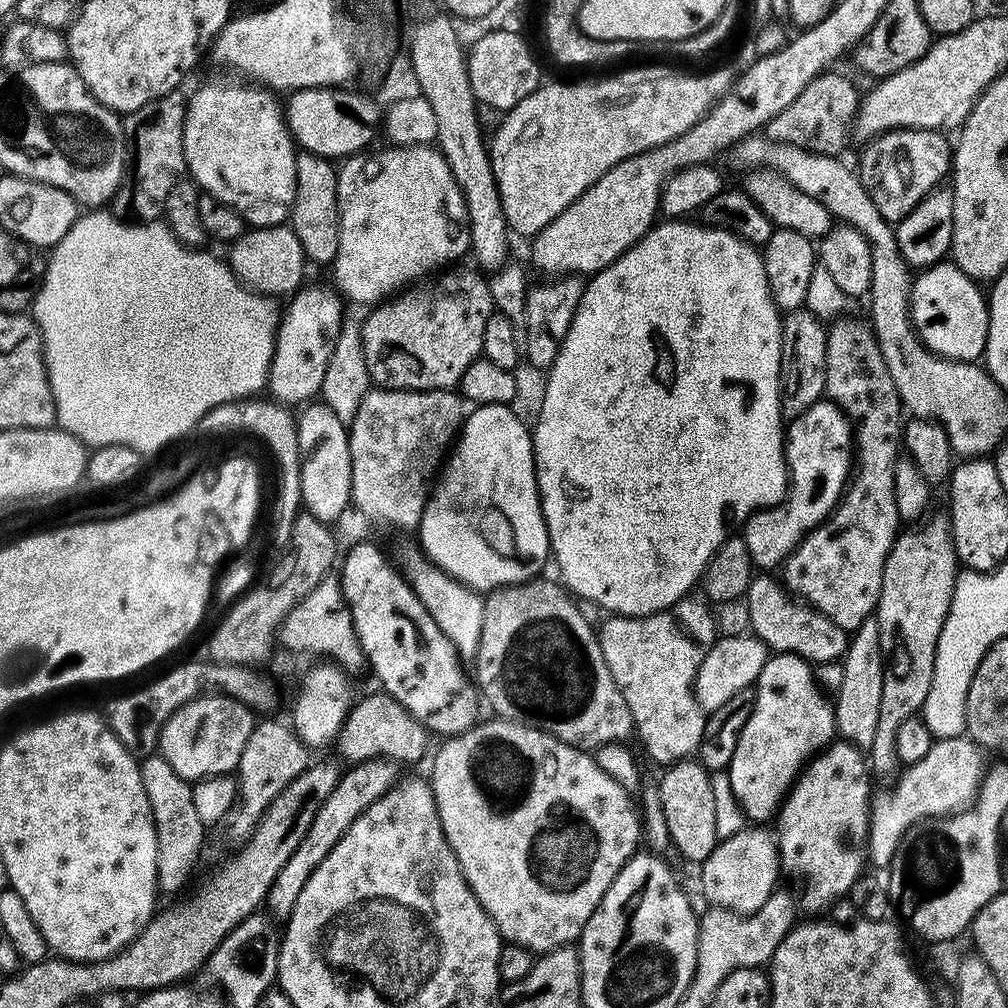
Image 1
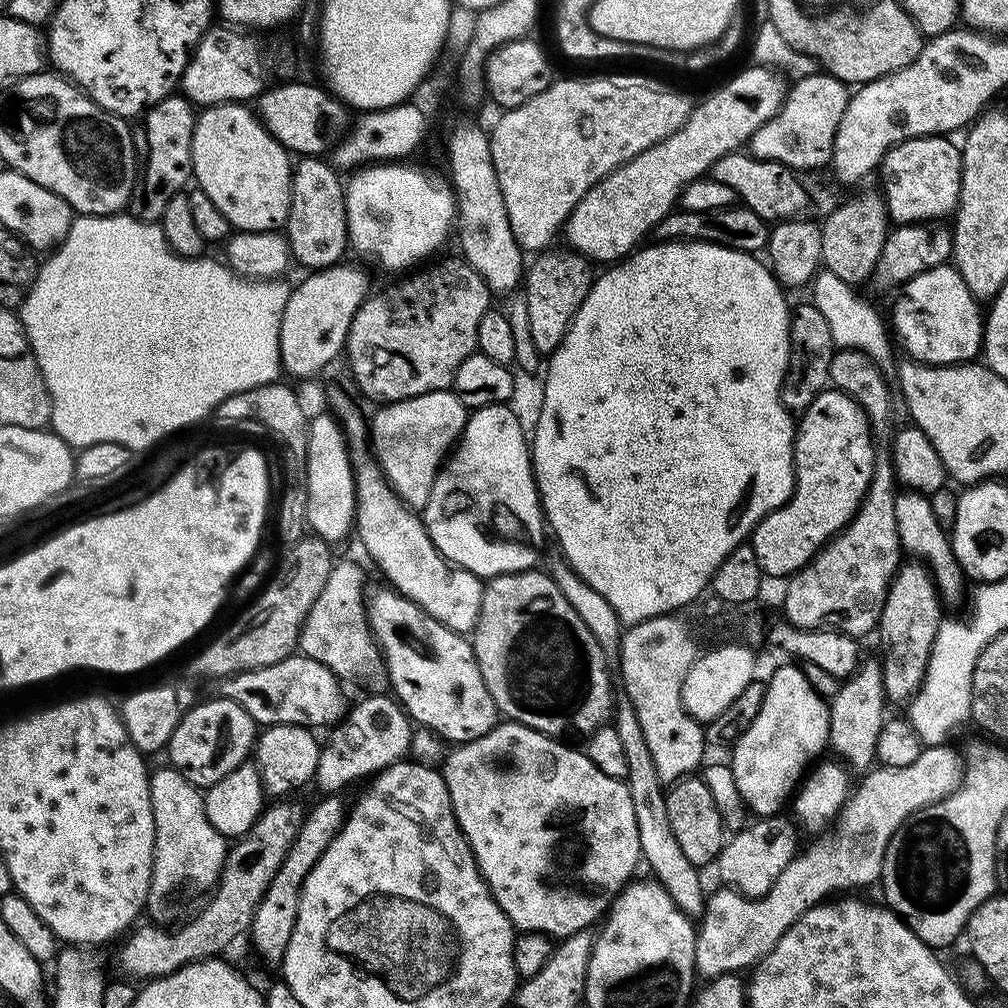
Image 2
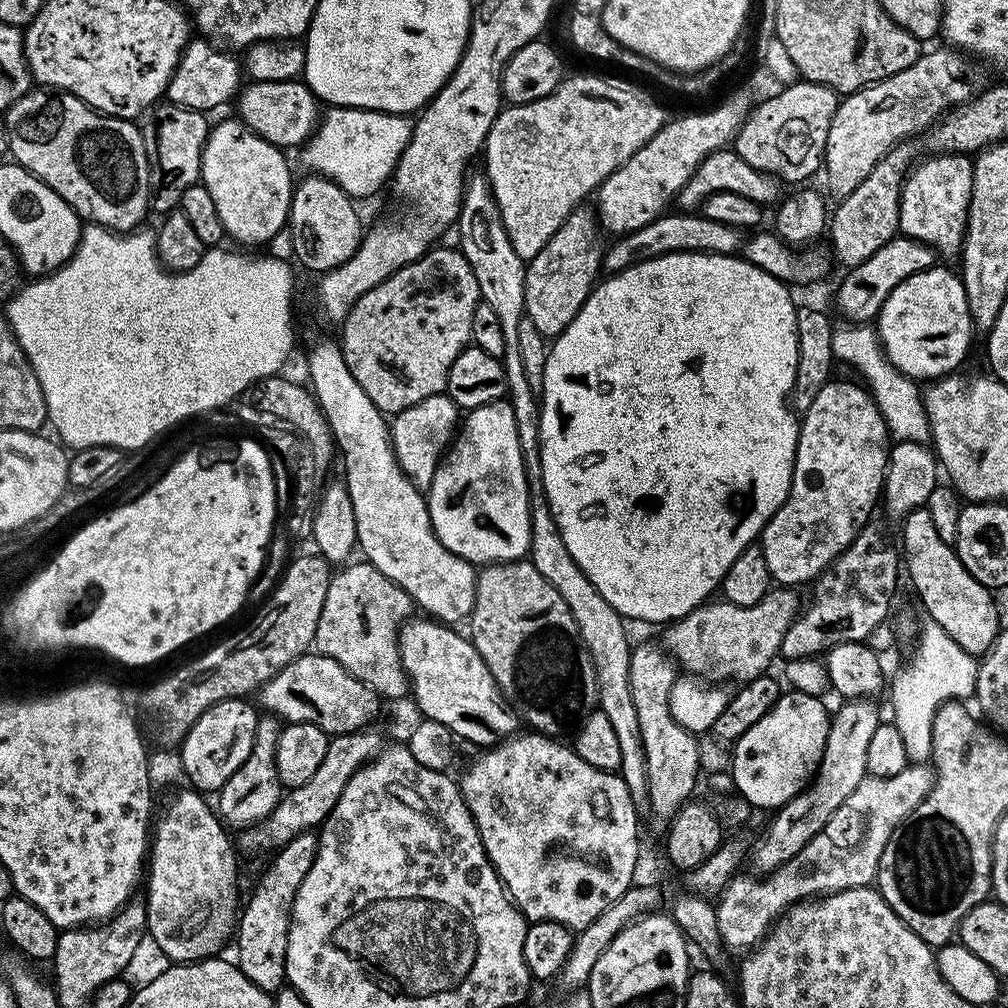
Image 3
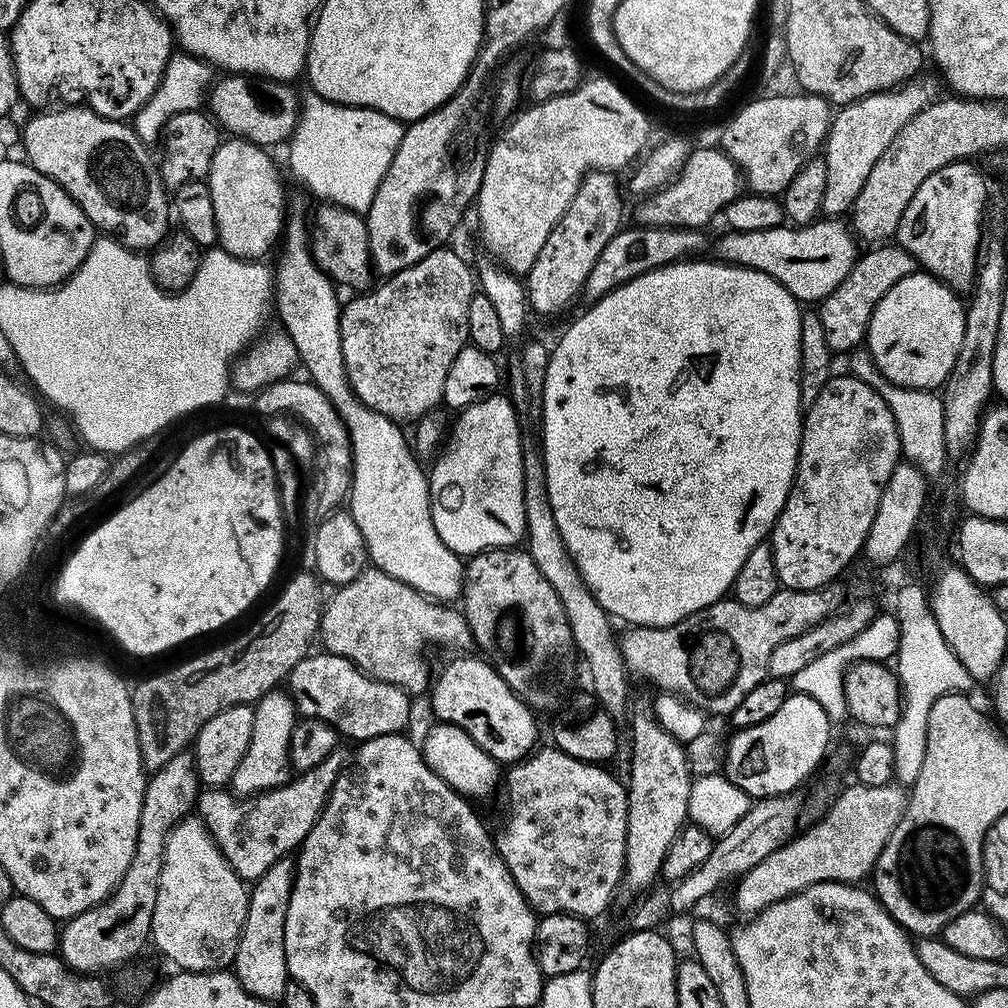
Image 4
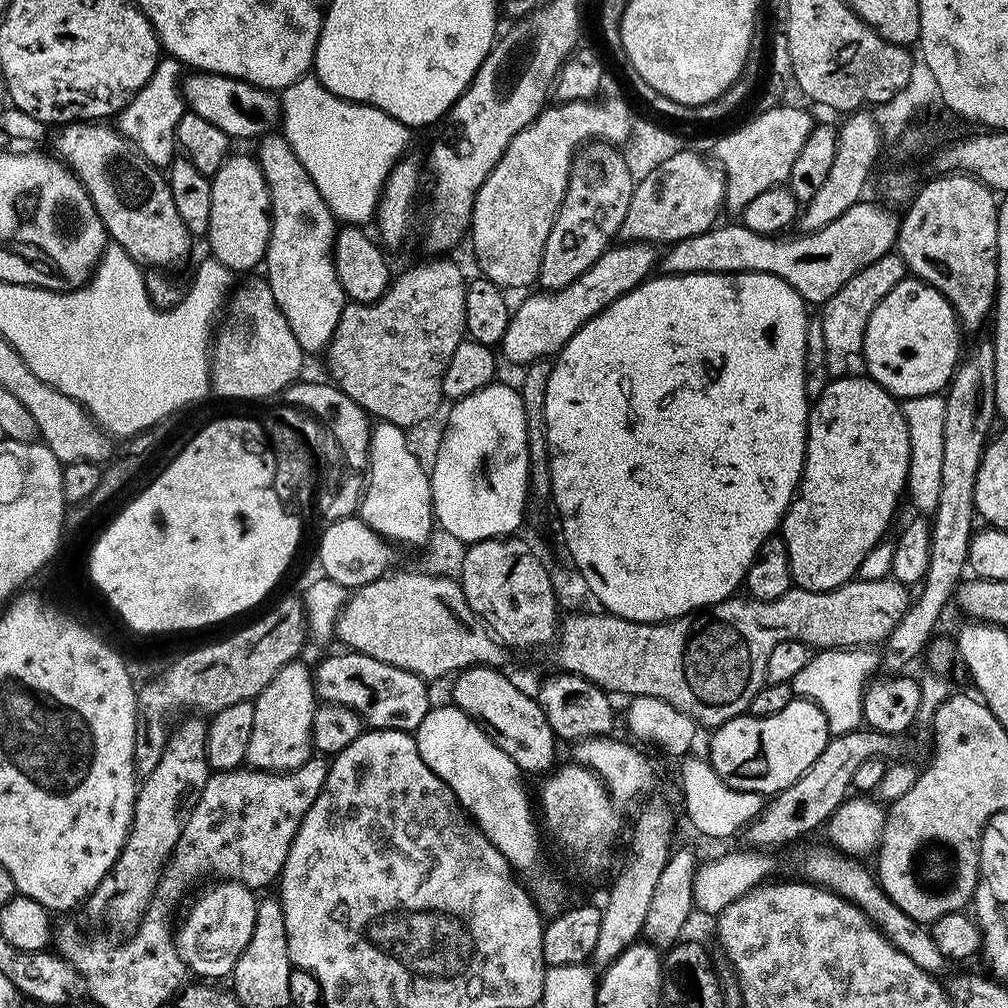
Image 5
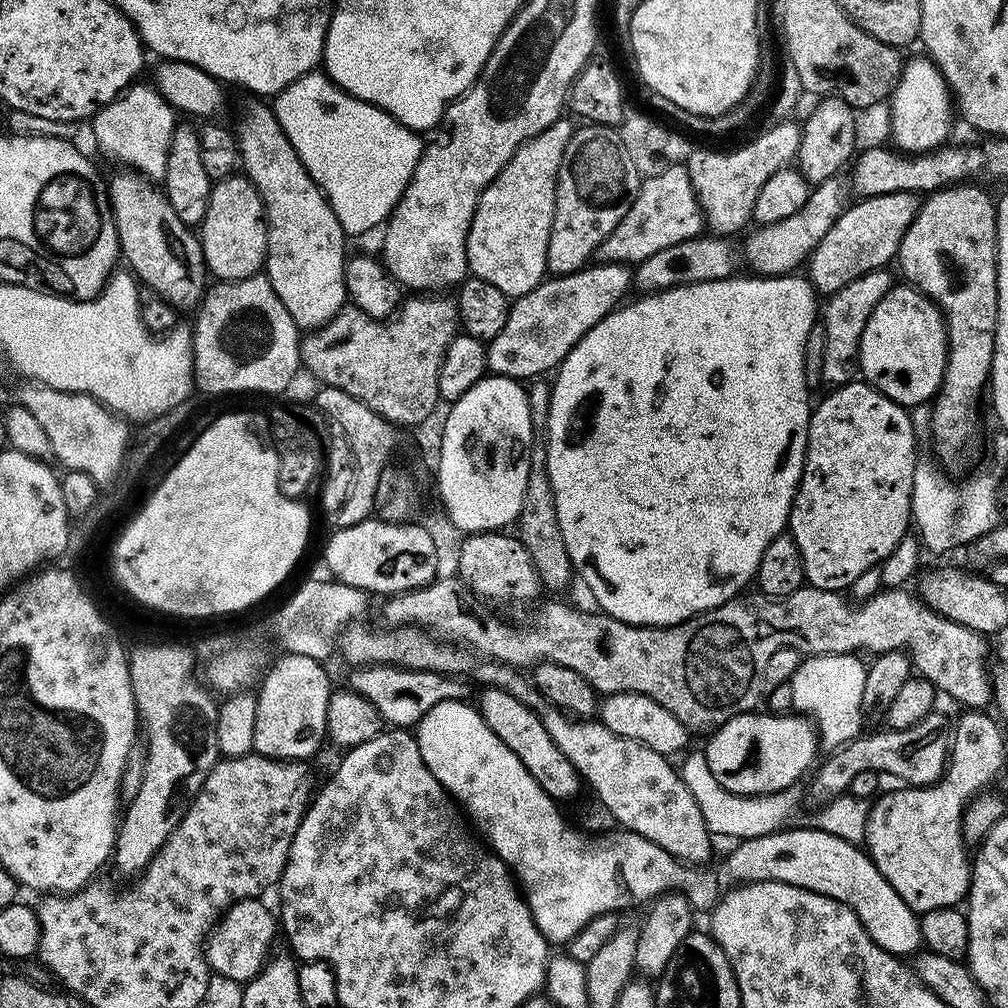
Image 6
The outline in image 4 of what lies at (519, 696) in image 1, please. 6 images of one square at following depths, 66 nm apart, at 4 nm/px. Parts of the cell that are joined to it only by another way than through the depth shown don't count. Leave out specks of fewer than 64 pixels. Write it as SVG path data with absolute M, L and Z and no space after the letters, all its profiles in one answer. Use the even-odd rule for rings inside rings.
M513 546L510 548L489 548L487 552L477 552L475 556L467 561L464 570L464 591L462 593L462 611L468 620L468 625L472 631L472 638L475 647L480 647L481 653L487 656L496 673L510 686L510 690L514 690L529 704L537 713L543 714L547 708L552 708L564 695L568 692L568 687L576 680L576 660L578 664L578 653L576 643L572 637L570 630L570 622L566 618L566 610L562 606L562 602L558 598L558 594L554 594L554 586L550 586L550 582L546 582L546 578L542 578L542 570L538 570L538 566L534 566L534 558L530 558L530 554L523 547Z

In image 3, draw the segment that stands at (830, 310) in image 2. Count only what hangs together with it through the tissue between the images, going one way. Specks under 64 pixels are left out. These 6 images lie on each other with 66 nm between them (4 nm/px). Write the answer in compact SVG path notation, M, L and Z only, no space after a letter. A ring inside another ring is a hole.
M851 322L837 327L834 331L834 357L857 372L859 379L874 398L878 410L888 427L889 437L897 441L905 440L915 444L928 444L932 438L930 422L926 418L924 396L917 381L902 374L892 365L890 358L886 358L880 335L875 327L868 324L854 324Z

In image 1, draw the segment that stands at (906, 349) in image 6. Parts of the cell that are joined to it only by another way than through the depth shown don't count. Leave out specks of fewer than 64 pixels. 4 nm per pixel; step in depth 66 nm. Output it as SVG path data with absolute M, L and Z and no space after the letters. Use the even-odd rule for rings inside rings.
M941 262L923 269L913 279L908 299L912 306L912 324L920 335L920 341L947 360L979 361L988 341L989 306L980 288L981 285L971 280L954 262Z

